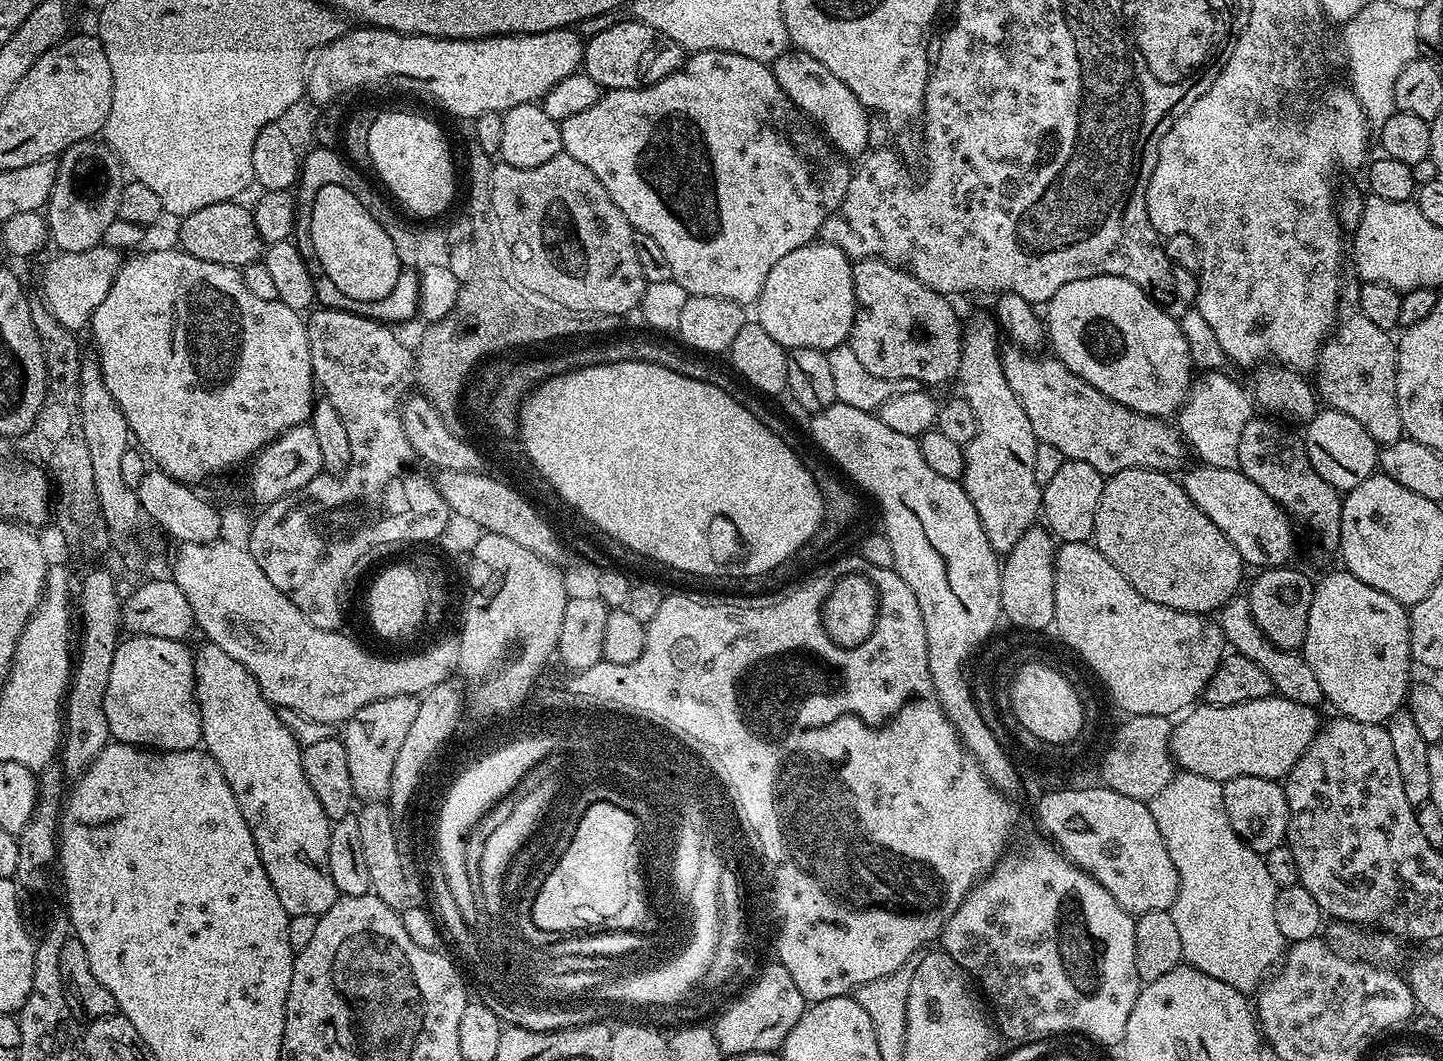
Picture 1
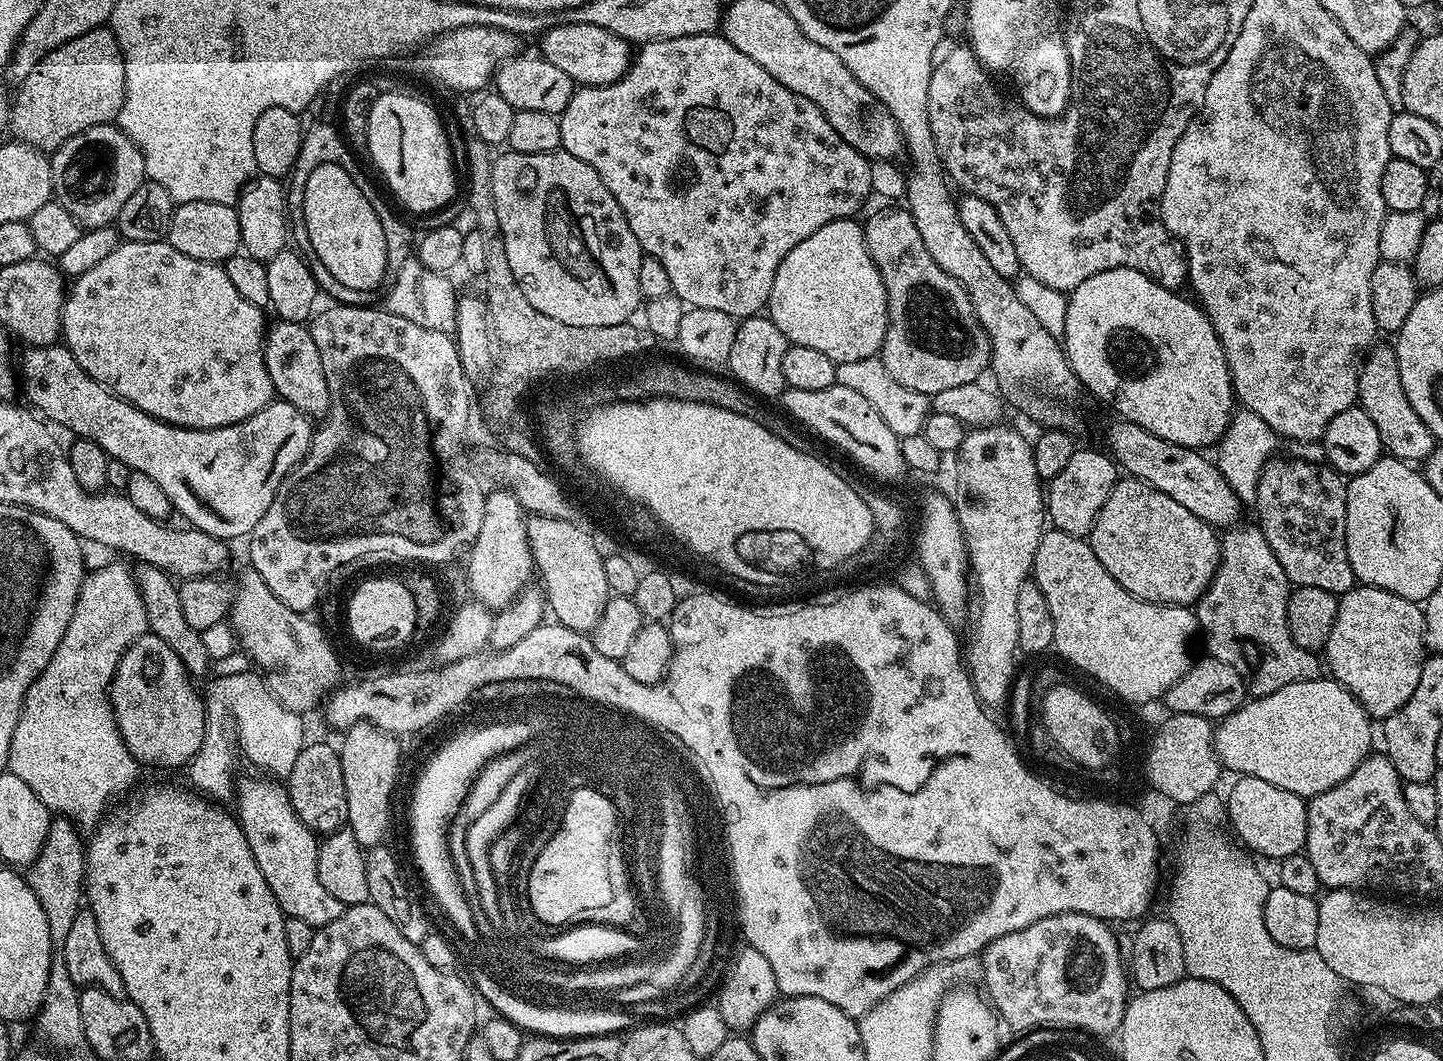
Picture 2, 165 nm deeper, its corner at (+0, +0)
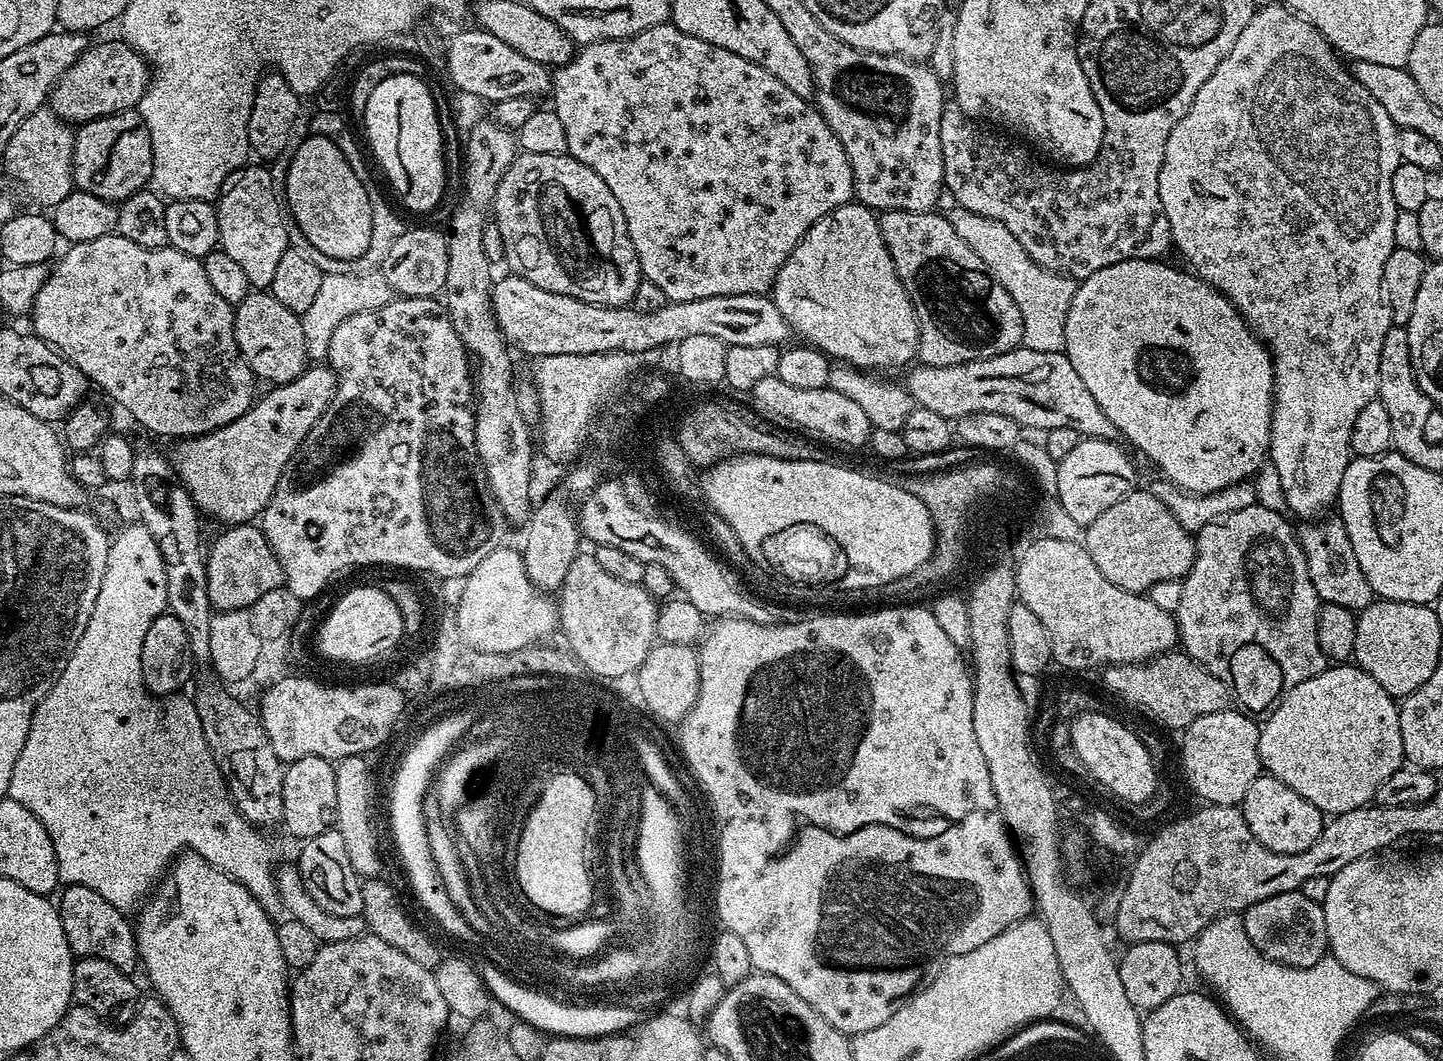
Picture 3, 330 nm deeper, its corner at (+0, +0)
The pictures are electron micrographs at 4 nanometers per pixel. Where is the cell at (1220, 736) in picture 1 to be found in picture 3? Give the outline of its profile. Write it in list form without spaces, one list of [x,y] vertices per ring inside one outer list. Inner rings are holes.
[[[1340,662],[1325,667],[1322,674],[1306,678],[1294,690],[1267,713],[1258,738],[1258,754],[1263,771],[1278,778],[1302,794],[1306,802],[1314,802],[1318,810],[1329,817],[1341,816],[1355,808],[1371,805],[1376,798],[1378,786],[1394,774],[1394,770],[1405,767],[1402,750],[1402,726],[1397,701],[1370,674],[1363,672],[1352,662]]]

